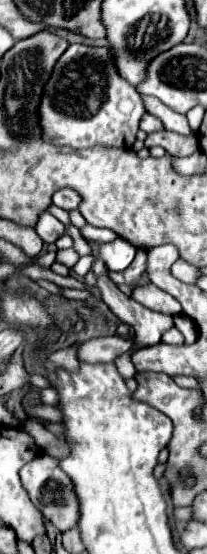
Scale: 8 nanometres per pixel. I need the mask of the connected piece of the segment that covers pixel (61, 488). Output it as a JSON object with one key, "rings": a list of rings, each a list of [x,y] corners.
{"rings":[[[38,454],[32,462],[28,462],[20,470],[22,486],[26,488],[30,500],[36,504],[36,508],[48,518],[60,532],[66,532],[76,526],[76,520],[80,516],[80,504],[76,502],[76,494],[72,490],[72,480],[64,470],[60,470],[60,460],[48,456],[48,454]]]}

